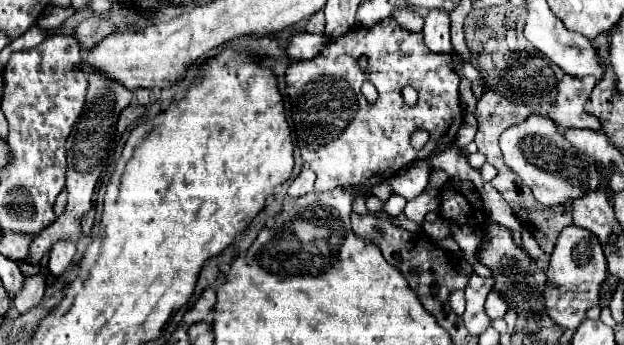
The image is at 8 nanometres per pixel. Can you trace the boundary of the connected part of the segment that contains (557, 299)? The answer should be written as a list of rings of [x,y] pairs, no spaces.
[[[567,226],[557,242],[555,250],[549,260],[547,268],[547,282],[545,282],[545,314],[561,328],[577,328],[585,320],[585,312],[599,302],[599,292],[603,282],[607,280],[607,264],[605,254],[595,238],[595,234],[579,228]]]

